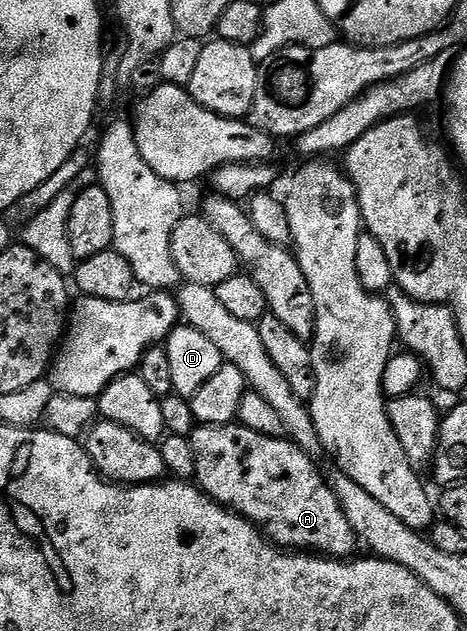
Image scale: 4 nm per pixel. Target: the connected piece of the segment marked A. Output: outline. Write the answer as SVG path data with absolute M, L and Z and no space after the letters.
M238 422L196 426L189 440L193 461L196 462L193 479L203 494L214 499L220 507L226 507L255 524L274 546L280 549L298 549L303 553L318 553L323 557L351 557L356 554L357 540L353 525L349 525L345 513L339 507L330 482L319 476L319 471L311 460L314 458L302 451L296 443L286 437L270 439L261 433L253 433L253 429L240 427Z

